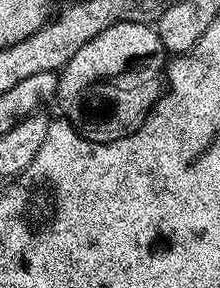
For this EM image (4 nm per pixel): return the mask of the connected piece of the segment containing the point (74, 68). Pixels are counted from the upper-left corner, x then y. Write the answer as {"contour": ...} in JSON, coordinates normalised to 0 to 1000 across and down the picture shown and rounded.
{"contour":[[[532,80],[514,94],[477,94],[423,135],[373,156],[355,177],[291,219],[264,243],[250,288],[245,347],[273,382],[318,372],[336,351],[391,326],[432,281],[459,281],[473,267],[536,267],[573,257],[591,240],[605,205],[677,205],[686,191],[745,181],[741,153],[723,132],[723,111],[686,87],[659,80]]]}

